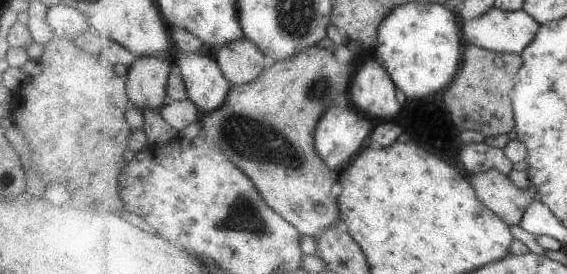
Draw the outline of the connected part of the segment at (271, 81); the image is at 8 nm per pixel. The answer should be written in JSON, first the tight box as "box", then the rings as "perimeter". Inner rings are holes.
{"box":[200,46,359,237],"perimeter":[[[312,46],[296,57],[270,62],[267,71],[256,81],[233,86],[227,100],[219,108],[200,116],[201,136],[214,145],[220,145],[224,155],[252,178],[272,209],[286,221],[292,222],[303,236],[312,237],[326,231],[330,225],[336,225],[342,218],[337,194],[341,174],[330,169],[319,155],[315,145],[316,125],[328,107],[347,101],[352,77],[359,63],[358,58],[352,56],[344,65],[332,51],[326,50]]]}

